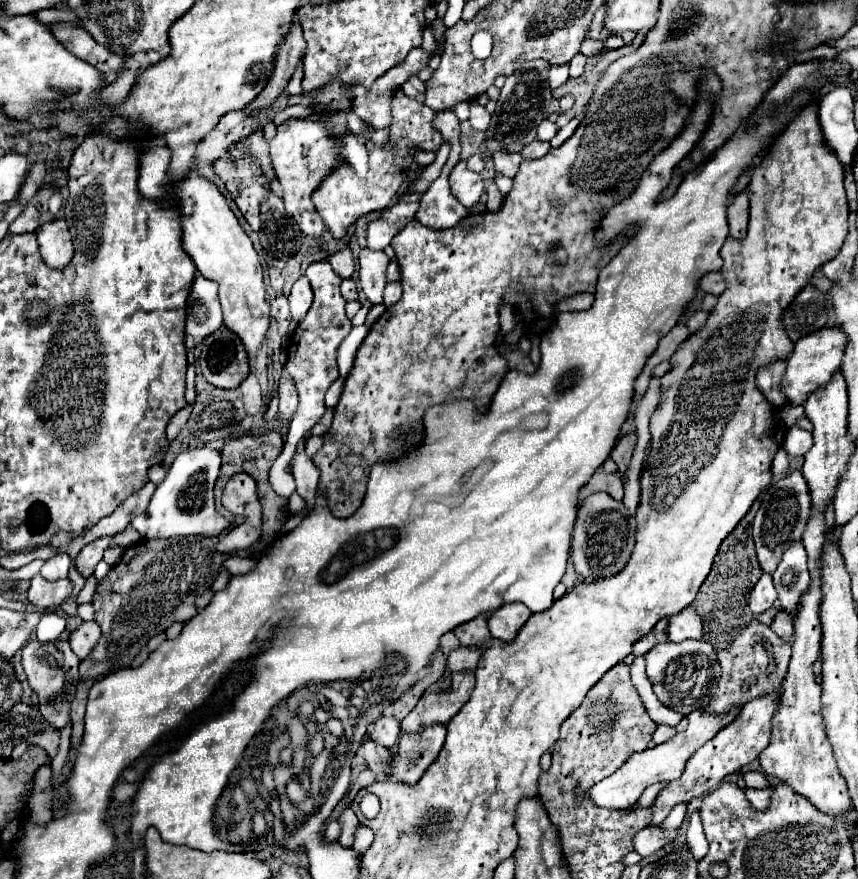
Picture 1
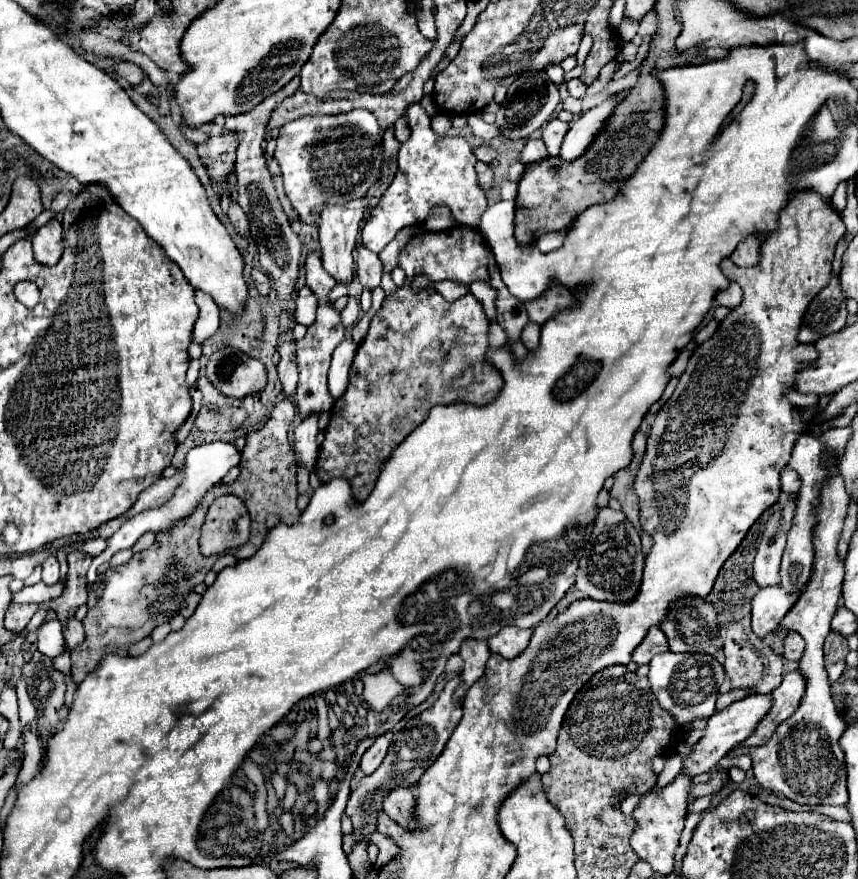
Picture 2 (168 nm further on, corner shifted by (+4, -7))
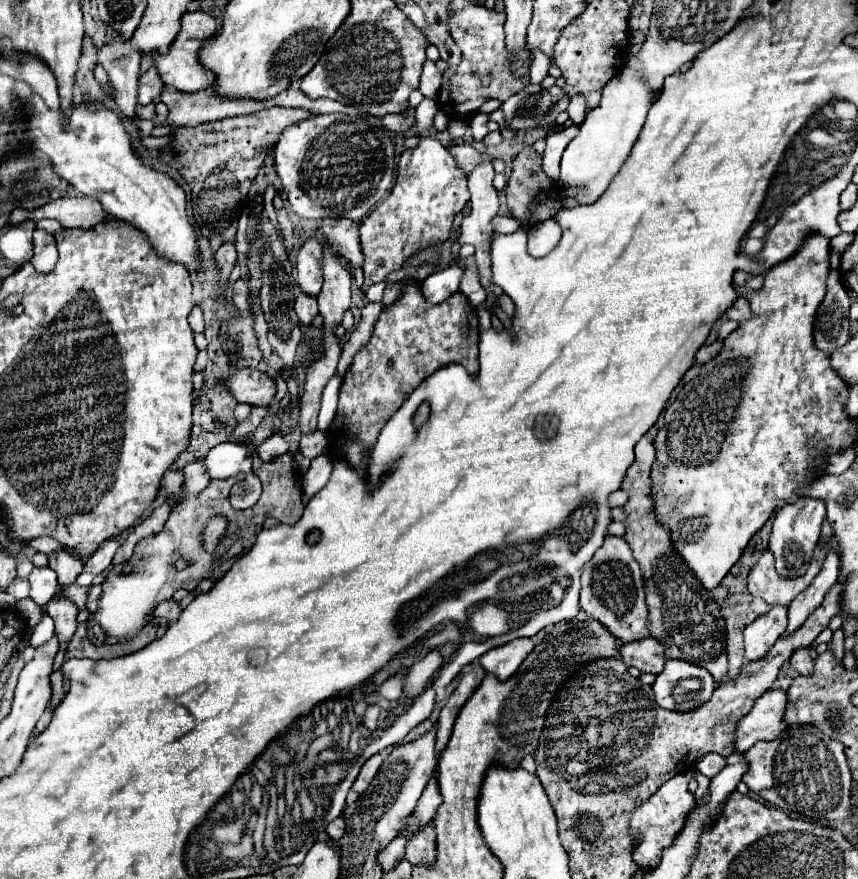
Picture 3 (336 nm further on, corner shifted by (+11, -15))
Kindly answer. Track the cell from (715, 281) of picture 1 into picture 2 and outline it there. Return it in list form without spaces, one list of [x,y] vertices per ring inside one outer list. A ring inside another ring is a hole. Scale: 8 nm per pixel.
[[[731,283],[725,291],[719,291],[717,297],[715,297],[717,305],[729,307],[729,309],[735,309],[739,305],[739,301],[743,301],[743,291],[737,283]]]

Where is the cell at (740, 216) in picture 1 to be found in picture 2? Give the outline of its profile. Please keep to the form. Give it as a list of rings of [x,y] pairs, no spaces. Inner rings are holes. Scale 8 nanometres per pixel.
[[[751,235],[743,243],[739,243],[739,247],[731,255],[731,261],[737,267],[753,267],[755,263],[759,263],[759,239]]]

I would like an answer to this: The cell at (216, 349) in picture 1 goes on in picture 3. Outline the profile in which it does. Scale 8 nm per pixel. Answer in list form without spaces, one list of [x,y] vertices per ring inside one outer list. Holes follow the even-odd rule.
[[[232,367],[230,375],[224,379],[224,387],[238,403],[260,407],[268,405],[276,395],[276,383],[272,377],[250,367]]]

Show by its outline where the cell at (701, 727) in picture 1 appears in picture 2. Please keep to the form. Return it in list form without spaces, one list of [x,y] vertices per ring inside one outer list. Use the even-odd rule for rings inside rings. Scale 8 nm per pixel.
[[[751,695],[747,699],[731,703],[723,711],[713,713],[703,731],[703,739],[693,745],[693,751],[691,751],[689,759],[685,759],[681,773],[689,773],[691,777],[695,777],[699,773],[713,769],[719,763],[719,759],[723,759],[735,745],[743,743],[743,739],[747,739],[751,735],[751,731],[755,731],[757,723],[763,721],[763,715],[767,715],[769,709],[771,709],[771,695]]]

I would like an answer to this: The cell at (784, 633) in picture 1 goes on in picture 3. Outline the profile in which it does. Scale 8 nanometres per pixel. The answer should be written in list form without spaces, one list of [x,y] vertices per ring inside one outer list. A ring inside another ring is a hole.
[[[798,649],[790,655],[790,665],[802,673],[802,675],[810,675],[812,673],[812,667],[814,667],[814,661],[810,659],[808,655],[808,649]]]

